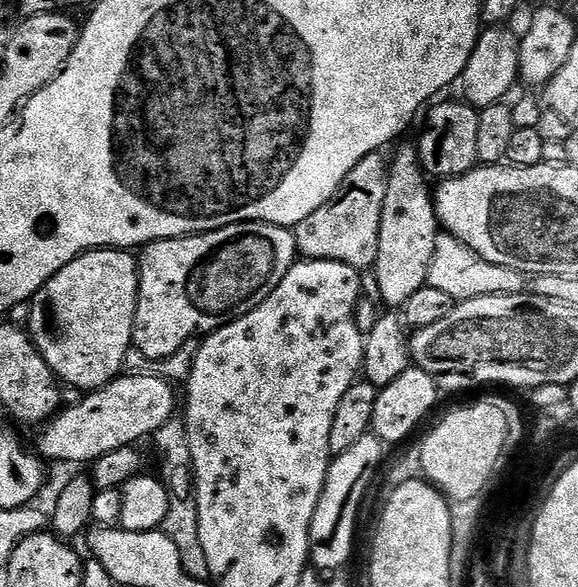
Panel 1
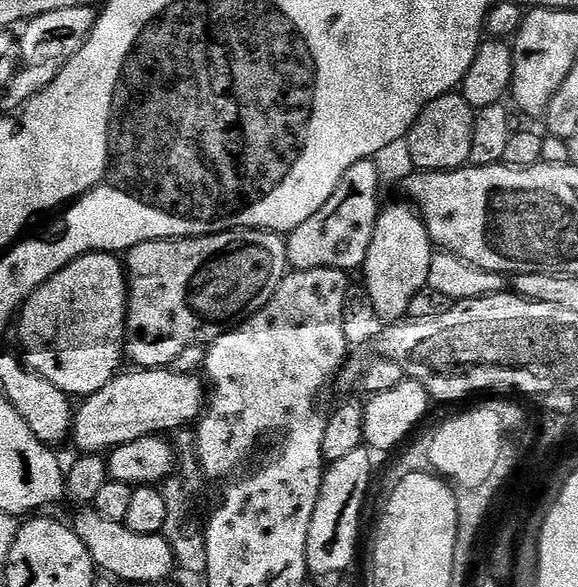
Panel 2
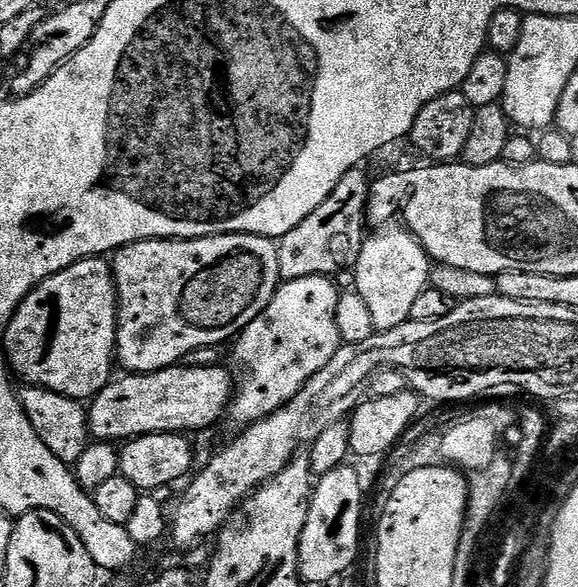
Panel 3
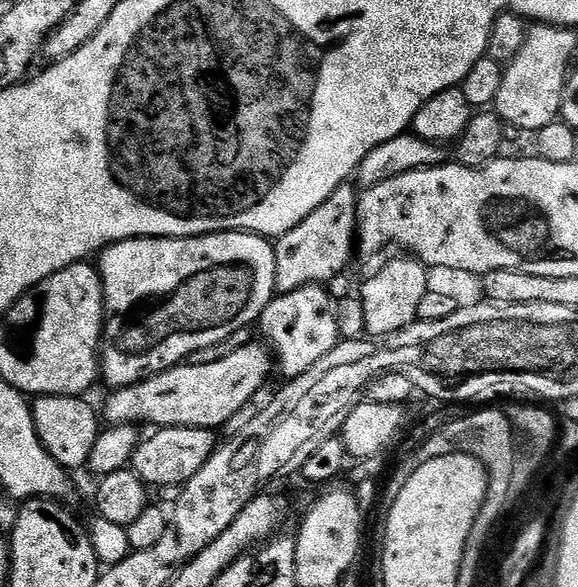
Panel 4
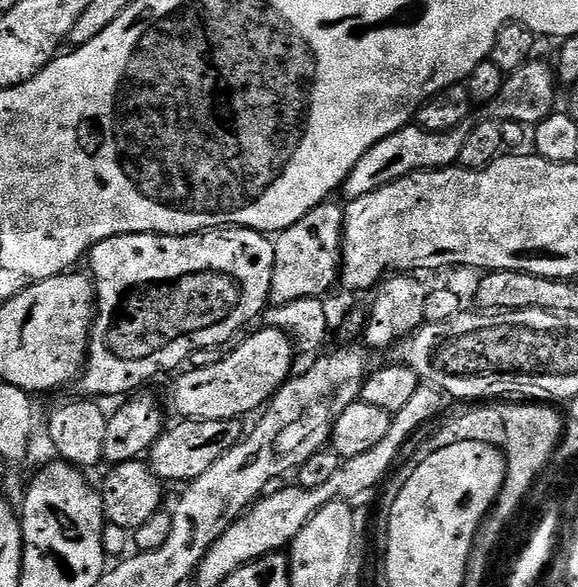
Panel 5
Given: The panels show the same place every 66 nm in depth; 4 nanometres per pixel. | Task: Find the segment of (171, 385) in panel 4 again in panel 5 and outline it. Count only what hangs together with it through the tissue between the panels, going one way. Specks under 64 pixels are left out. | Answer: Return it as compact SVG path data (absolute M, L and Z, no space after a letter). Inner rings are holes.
M261 328L261 332L246 337L244 341L241 339L234 354L213 364L206 364L203 368L189 367L188 372L179 373L181 376L173 382L172 393L168 396L177 417L210 422L244 418L247 412L255 408L263 409L278 389L288 383L293 375L294 341L291 336L276 328Z

